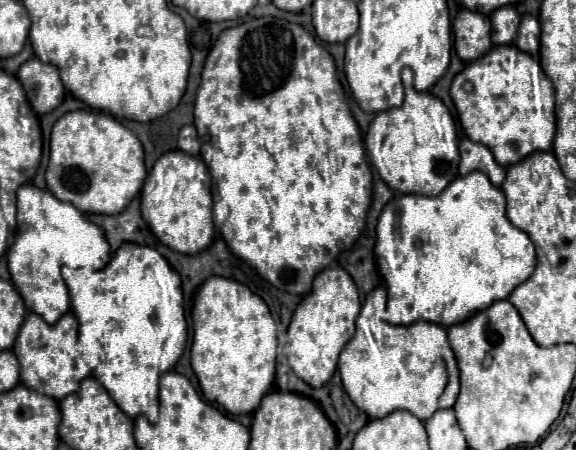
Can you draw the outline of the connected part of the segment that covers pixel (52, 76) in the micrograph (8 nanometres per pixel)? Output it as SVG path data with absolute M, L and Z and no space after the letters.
M34 56L20 66L16 78L20 80L22 88L28 90L28 102L36 114L52 112L62 102L64 86L56 66L44 64Z

